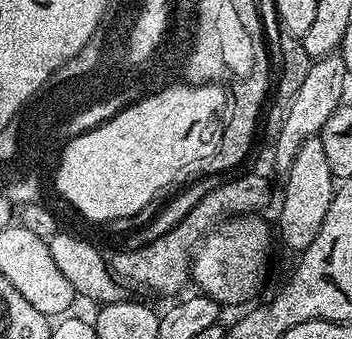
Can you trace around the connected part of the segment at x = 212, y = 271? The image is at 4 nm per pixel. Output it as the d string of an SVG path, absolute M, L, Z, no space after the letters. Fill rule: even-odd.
M235 214L223 219L217 227L206 233L190 262L190 280L198 283L197 291L203 296L211 296L222 306L242 304L252 299L266 280L272 228L260 217L250 215Z

